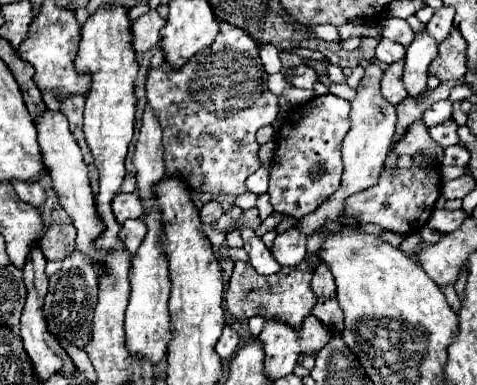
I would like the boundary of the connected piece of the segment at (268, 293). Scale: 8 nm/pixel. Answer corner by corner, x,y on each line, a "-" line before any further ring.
236,262
226,292
226,308
236,318
262,316
264,320
278,320
300,330
304,318
310,316
310,310
316,304
316,294
310,288
310,280
312,272
308,270
306,262
300,262
294,268
282,268
274,276
260,276
250,264

